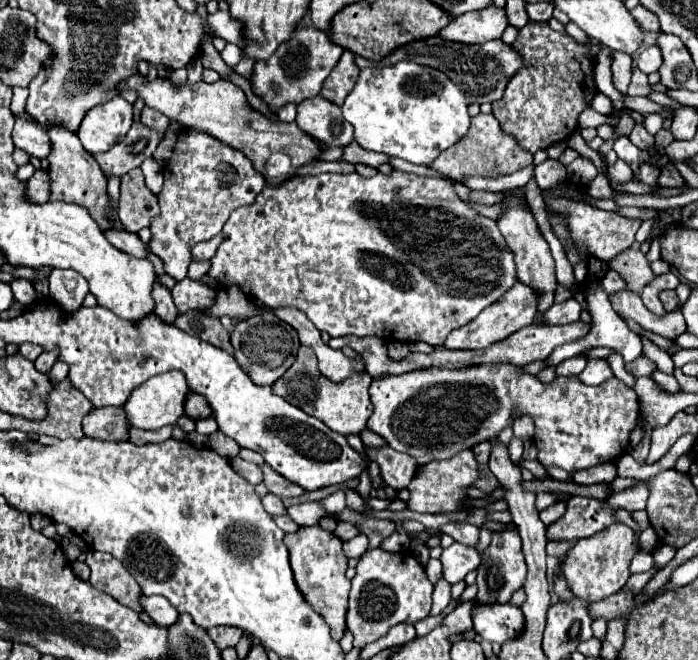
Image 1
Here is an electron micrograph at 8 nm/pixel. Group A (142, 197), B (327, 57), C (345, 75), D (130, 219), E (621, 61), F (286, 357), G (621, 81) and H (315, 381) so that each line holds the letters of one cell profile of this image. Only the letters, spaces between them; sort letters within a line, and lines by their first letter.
A D
B
C
E G
F
H

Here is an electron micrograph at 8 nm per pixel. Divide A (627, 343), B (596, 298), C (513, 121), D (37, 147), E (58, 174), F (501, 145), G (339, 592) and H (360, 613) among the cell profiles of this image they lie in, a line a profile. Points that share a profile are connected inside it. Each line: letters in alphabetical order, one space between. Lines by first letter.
A B
C
D
E
F
G
H

